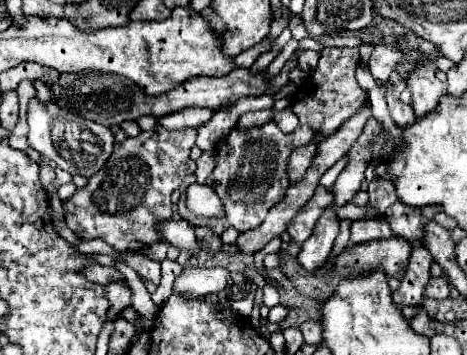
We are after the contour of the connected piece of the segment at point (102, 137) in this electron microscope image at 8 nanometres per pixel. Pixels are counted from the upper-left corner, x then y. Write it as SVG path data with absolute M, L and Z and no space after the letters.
M37 98L29 102L27 108L27 124L29 124L29 146L41 152L49 162L59 166L61 170L69 172L71 176L93 176L97 170L103 168L103 162L107 162L115 138L113 132L107 126L101 126L97 122L91 122L71 110L63 110L53 98L43 104Z

